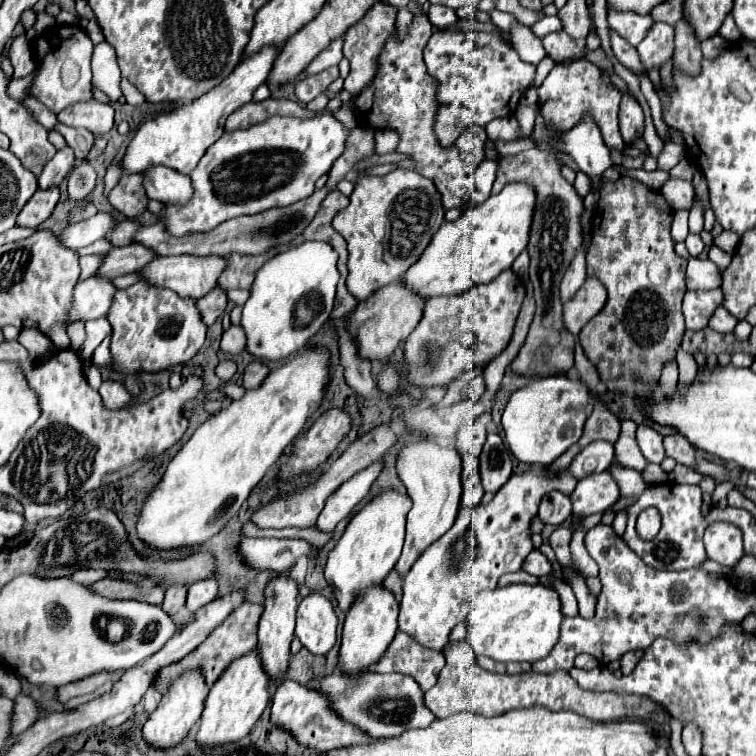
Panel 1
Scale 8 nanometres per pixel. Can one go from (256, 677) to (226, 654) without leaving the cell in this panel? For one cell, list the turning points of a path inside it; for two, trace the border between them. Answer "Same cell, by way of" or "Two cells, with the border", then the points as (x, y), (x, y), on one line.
Two cells, with the border (210, 687), (216, 683), (218, 678), (222, 677), (226, 668), (229, 668), (230, 664), (234, 663), (234, 660), (250, 655), (255, 651)

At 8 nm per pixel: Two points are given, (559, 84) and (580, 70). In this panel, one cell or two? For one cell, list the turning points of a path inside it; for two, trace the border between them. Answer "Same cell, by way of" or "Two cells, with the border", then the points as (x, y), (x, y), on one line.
Same cell, by way of (568, 84), (570, 75)

